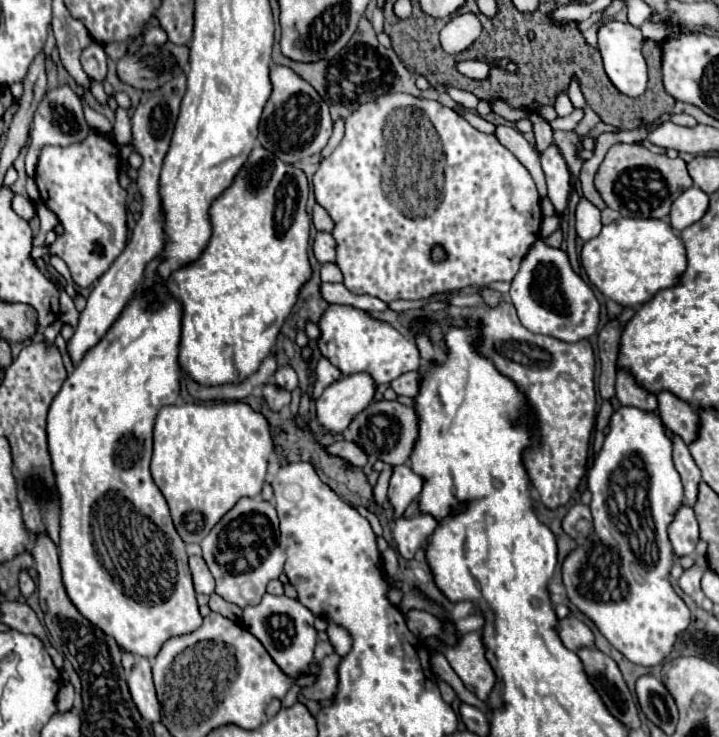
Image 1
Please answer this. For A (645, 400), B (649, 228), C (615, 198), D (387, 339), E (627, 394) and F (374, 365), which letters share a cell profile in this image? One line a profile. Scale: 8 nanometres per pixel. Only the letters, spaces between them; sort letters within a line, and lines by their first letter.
A E
B
C
D F

